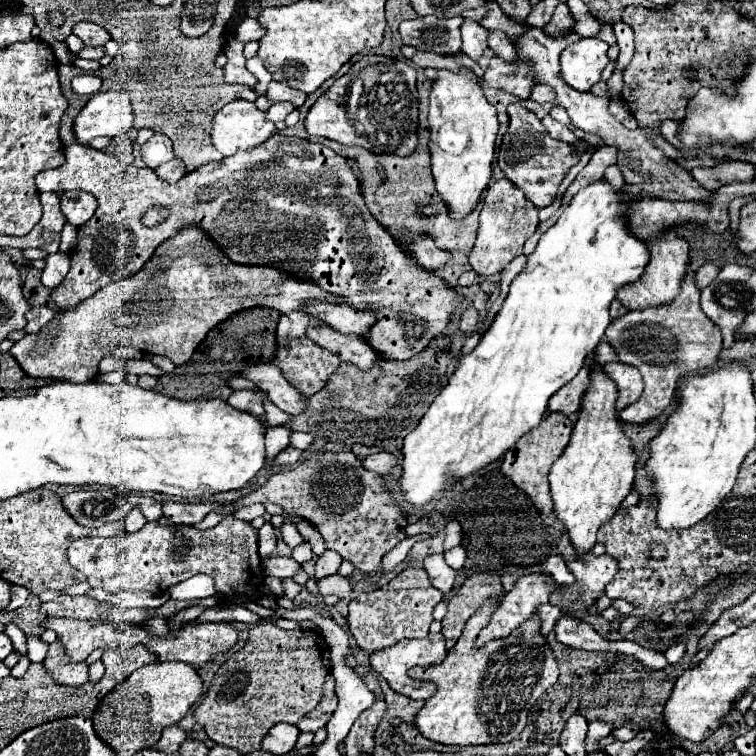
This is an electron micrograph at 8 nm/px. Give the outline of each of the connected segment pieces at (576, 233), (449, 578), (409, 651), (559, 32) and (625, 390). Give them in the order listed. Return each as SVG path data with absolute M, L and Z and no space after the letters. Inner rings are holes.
M607 182L585 186L563 210L557 224L541 236L525 268L511 282L509 294L495 314L491 328L483 334L475 350L459 360L449 384L429 406L417 428L405 436L399 488L411 506L421 508L437 492L443 492L449 474L459 482L513 448L523 434L531 432L543 420L549 398L575 378L587 354L597 348L611 322L611 300L621 286L639 280L649 260L643 240L633 238L627 230L625 214L619 214L621 206L629 208L631 204L625 204L621 190L615 192Z
M433 554L425 558L425 566L423 566L429 574L429 580L435 588L439 588L443 594L449 594L453 584L455 584L455 570L451 566L447 566L443 554Z
M429 634L427 638L421 638L421 640L401 640L397 642L395 646L391 648L385 648L381 652L373 652L371 654L371 668L387 680L387 684L403 694L403 696L409 696L413 700L427 700L435 694L435 684L431 682L421 682L421 680L411 680L407 676L407 670L413 668L413 666L435 666L435 664L441 664L447 656L447 650L445 650L445 640L441 634Z
M559 4L559 8L553 14L553 20L549 22L549 26L543 32L553 36L553 38L559 38L559 36L563 36L567 32L573 32L573 18L569 14L567 4Z
M611 362L611 364L605 364L603 370L619 386L617 410L623 410L629 404L637 402L637 398L643 394L643 378L635 366L629 366L623 362Z

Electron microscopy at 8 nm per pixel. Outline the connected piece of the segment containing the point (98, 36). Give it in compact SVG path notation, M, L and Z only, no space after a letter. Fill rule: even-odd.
M77 22L73 26L73 34L77 38L81 38L85 46L105 46L107 44L105 36L109 36L101 26L97 26L93 22Z

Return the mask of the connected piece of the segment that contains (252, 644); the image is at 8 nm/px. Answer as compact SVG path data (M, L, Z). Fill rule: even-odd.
M257 624L249 630L245 646L235 652L215 674L215 686L207 692L203 702L195 708L195 720L207 732L207 736L221 746L237 748L241 754L261 750L261 740L267 736L269 728L279 722L297 724L305 714L309 714L321 700L325 676L331 672L329 646L321 632L317 630L281 630L275 624Z

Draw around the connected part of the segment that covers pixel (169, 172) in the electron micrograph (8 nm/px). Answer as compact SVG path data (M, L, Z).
M173 158L171 162L167 162L167 164L163 164L161 168L157 168L155 172L157 172L157 176L159 176L161 180L173 184L173 182L177 182L177 180L185 174L185 164L181 164L181 160Z

